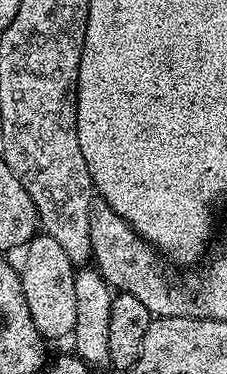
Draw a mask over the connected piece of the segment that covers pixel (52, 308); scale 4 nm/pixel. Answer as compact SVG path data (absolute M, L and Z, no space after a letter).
M44 233L34 235L24 247L24 255L25 260L19 263L19 274L27 309L31 309L31 321L35 321L35 327L47 341L68 340L75 329L75 264L56 243L55 237Z

